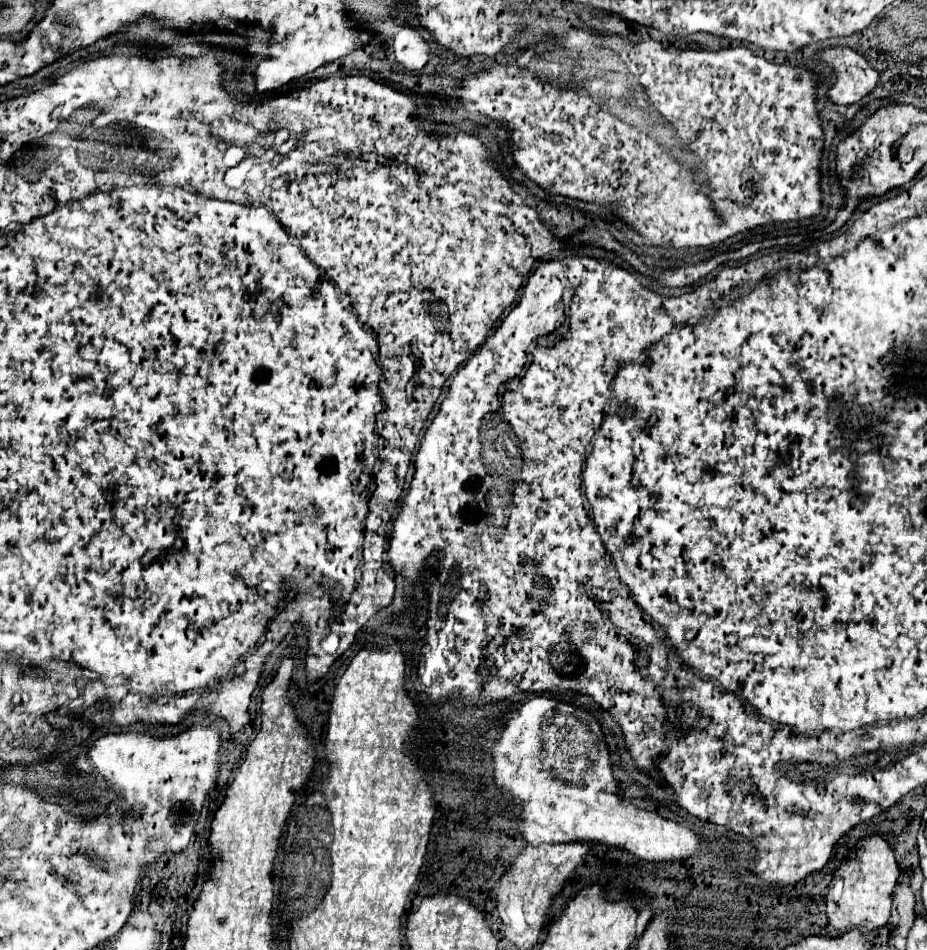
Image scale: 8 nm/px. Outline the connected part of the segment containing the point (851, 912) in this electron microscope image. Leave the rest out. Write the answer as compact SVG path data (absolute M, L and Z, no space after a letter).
M879 835L863 839L851 853L847 863L835 871L835 877L825 895L825 913L835 929L863 929L873 931L883 927L891 917L891 893L897 885L901 871L895 861L891 845Z

